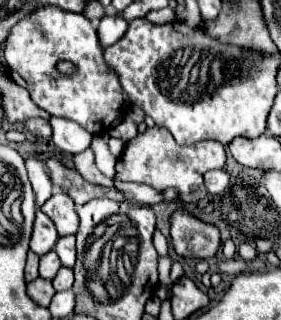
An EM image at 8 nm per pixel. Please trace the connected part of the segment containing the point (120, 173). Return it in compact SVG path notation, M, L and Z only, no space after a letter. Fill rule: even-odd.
M152 127L146 129L144 133L138 133L132 141L126 143L126 149L116 163L116 179L146 183L158 191L174 187L182 203L196 203L208 195L202 175L210 169L224 169L224 167L226 167L226 151L221 143L200 141L196 145L182 147L164 127Z

